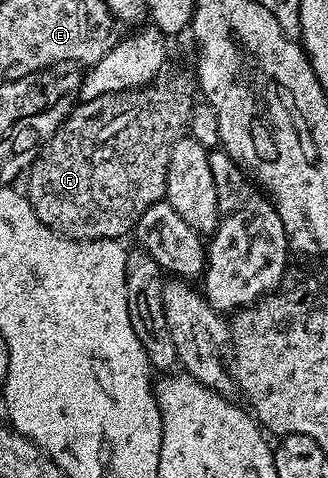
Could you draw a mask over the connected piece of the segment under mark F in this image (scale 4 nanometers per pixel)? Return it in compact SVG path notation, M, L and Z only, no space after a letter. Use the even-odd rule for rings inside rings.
M177 74L174 78L162 77L160 80L154 81L152 85L146 85L140 89L117 91L114 94L105 94L93 99L90 102L81 102L66 117L65 121L41 148L33 165L27 172L27 188L25 187L25 195L29 203L35 208L35 214L39 216L39 220L45 226L50 227L57 234L65 238L75 239L77 241L93 241L95 239L122 239L123 235L132 233L135 226L143 216L143 212L149 206L162 201L166 192L166 176L169 171L169 161L171 160L171 152L173 145L180 138L186 137L187 131L190 129L192 120L193 107L195 105L195 82L192 77L189 78L185 74Z

